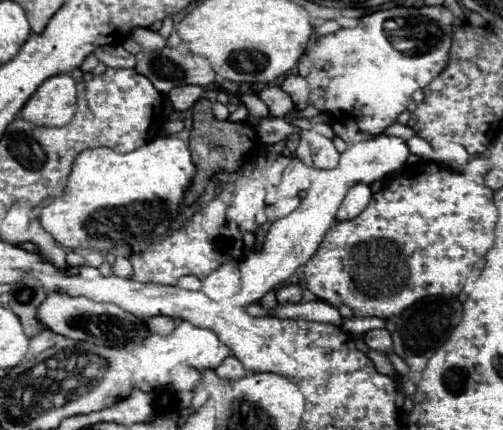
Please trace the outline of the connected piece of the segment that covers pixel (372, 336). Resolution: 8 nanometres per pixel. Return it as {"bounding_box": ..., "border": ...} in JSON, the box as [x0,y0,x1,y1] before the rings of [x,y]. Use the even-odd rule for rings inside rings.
{"bounding_box":[364,328,392,354],"border":[[[380,328],[380,330],[368,330],[364,334],[364,342],[368,348],[376,350],[376,352],[382,352],[386,354],[390,348],[392,348],[392,338],[388,334],[386,328]]]}

